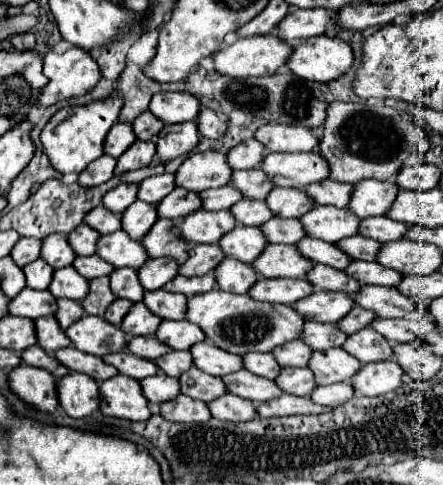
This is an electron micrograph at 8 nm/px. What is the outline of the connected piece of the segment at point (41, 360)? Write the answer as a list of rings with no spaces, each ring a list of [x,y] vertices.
[[[38,345],[28,347],[20,357],[22,357],[22,363],[26,363],[26,365],[30,365],[30,367],[34,365],[34,367],[46,369],[46,371],[50,371],[56,379],[60,379],[60,377],[64,377],[64,375],[68,373],[68,369],[66,369],[62,363],[58,363],[52,355],[44,353],[42,347],[38,347]]]

